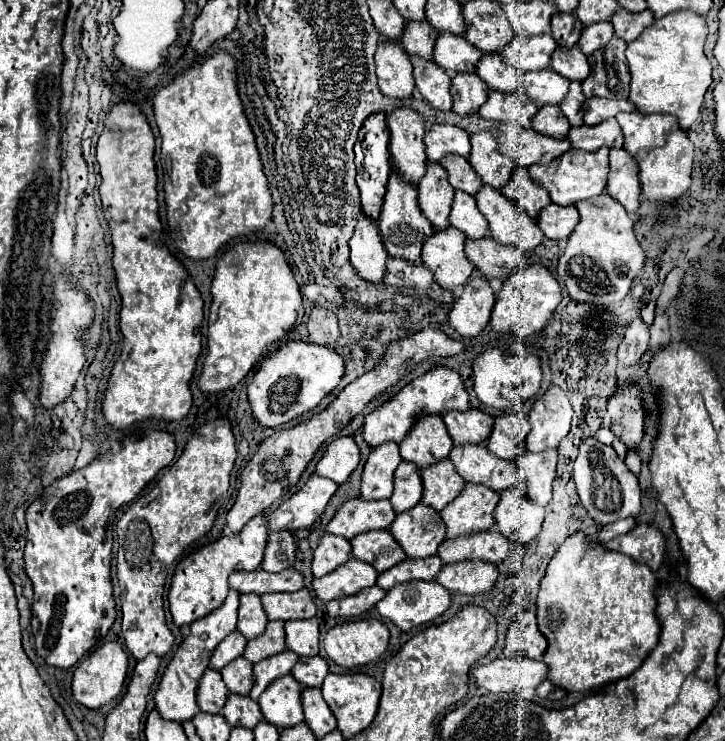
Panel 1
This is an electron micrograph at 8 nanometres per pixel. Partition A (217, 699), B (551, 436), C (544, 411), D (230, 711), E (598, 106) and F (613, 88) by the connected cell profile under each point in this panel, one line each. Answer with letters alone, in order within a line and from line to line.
A
B C
D
E
F

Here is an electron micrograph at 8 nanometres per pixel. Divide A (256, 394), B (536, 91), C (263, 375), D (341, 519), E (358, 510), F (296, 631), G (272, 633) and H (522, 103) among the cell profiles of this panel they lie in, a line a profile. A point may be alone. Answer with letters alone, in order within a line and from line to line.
A C
B
D E
F
G
H

